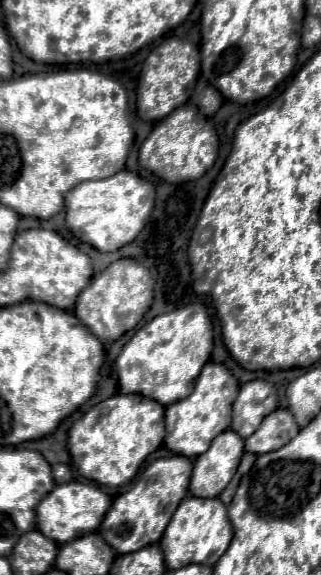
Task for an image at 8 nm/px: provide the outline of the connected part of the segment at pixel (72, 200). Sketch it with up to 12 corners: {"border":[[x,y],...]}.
{"border":[[133,171],[65,195],[65,225],[117,251],[149,221],[155,185]]}

